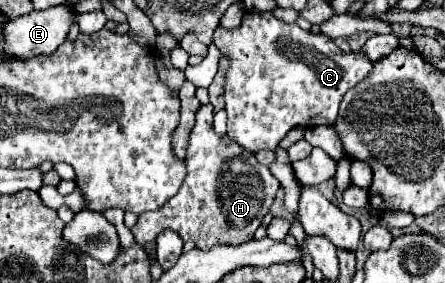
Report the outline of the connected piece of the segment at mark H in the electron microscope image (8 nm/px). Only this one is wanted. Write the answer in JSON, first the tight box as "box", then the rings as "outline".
{"box":[132,105,280,249],"outline":[[[202,105],[196,113],[196,125],[190,133],[184,161],[188,165],[188,175],[178,195],[164,207],[138,217],[138,223],[132,227],[136,243],[142,247],[154,243],[164,229],[174,229],[184,241],[194,241],[198,249],[210,249],[220,241],[232,245],[250,241],[254,231],[262,225],[264,215],[270,211],[280,183],[250,151],[244,151],[238,143],[214,133],[212,105]]]}

